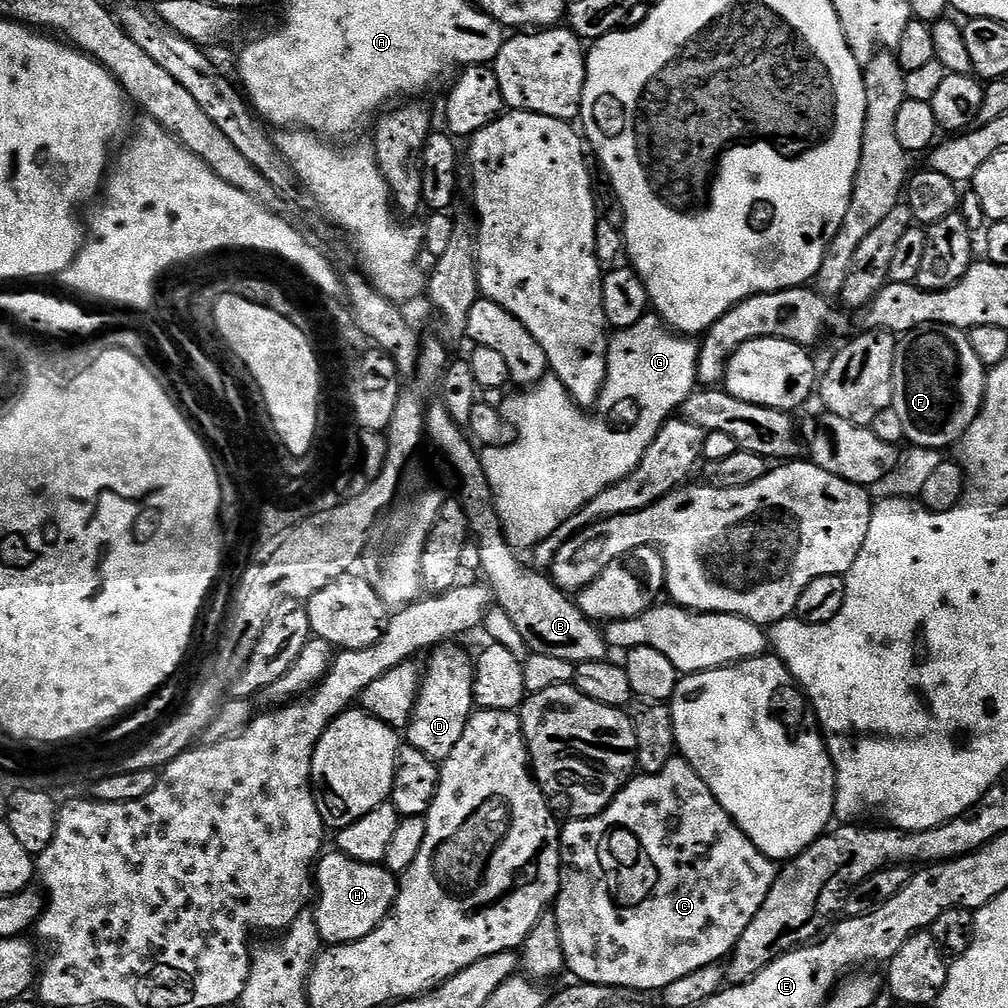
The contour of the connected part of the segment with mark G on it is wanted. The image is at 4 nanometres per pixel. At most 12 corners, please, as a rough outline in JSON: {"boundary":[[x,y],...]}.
{"boundary":[[655,314],[611,333],[595,414],[562,382],[485,447],[504,537],[535,549],[642,462],[697,387]]}

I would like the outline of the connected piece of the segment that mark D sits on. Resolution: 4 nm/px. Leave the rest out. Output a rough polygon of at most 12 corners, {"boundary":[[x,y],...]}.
{"boundary":[[431,649],[407,744],[450,758],[474,711],[474,660]]}

